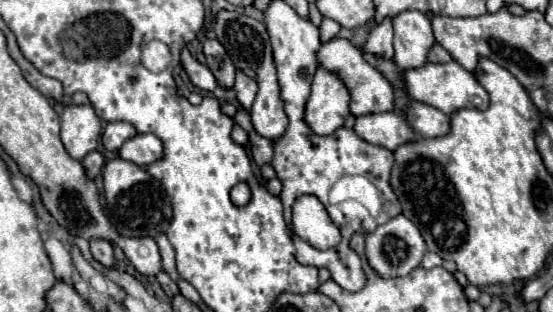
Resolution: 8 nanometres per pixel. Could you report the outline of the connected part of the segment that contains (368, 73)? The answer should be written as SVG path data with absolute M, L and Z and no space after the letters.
M330 39L328 43L322 43L320 51L318 51L318 59L320 65L324 65L326 69L338 73L342 77L342 81L346 83L352 101L350 101L350 111L352 115L368 115L368 113L386 113L394 109L394 89L388 83L388 79L376 71L370 63L364 61L362 53L358 51L356 45L352 45L348 39Z

